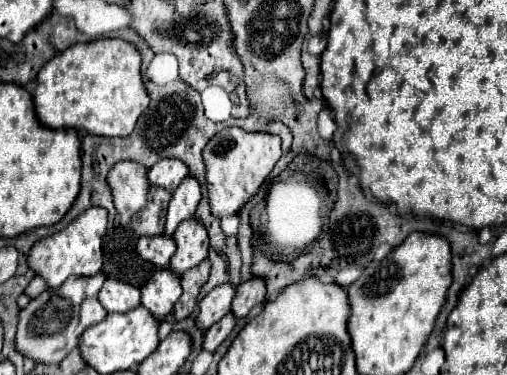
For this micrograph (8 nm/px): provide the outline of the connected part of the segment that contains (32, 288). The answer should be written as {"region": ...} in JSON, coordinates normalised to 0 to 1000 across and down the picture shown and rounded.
{"region":[[[69,739],[69,744],[61,744],[61,755],[53,760],[53,771],[49,771],[49,787],[53,792],[73,792],[73,787],[81,787],[81,776],[89,776],[93,771],[93,760],[89,760],[89,749],[81,744],[81,739]]]}

